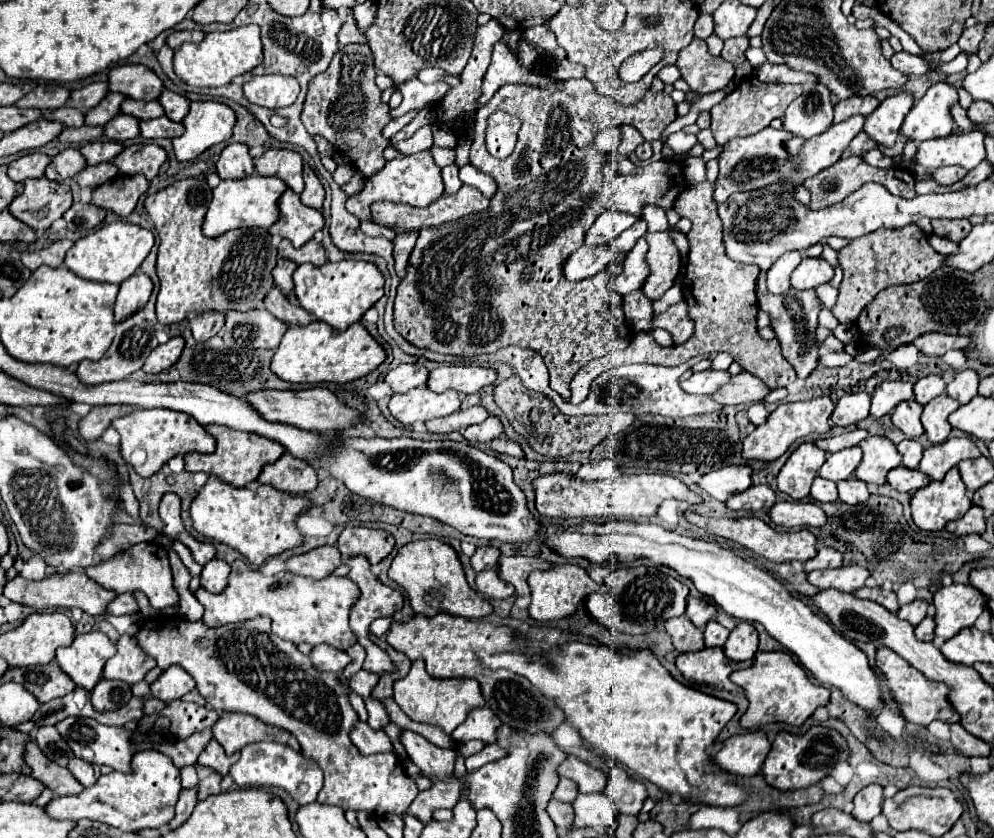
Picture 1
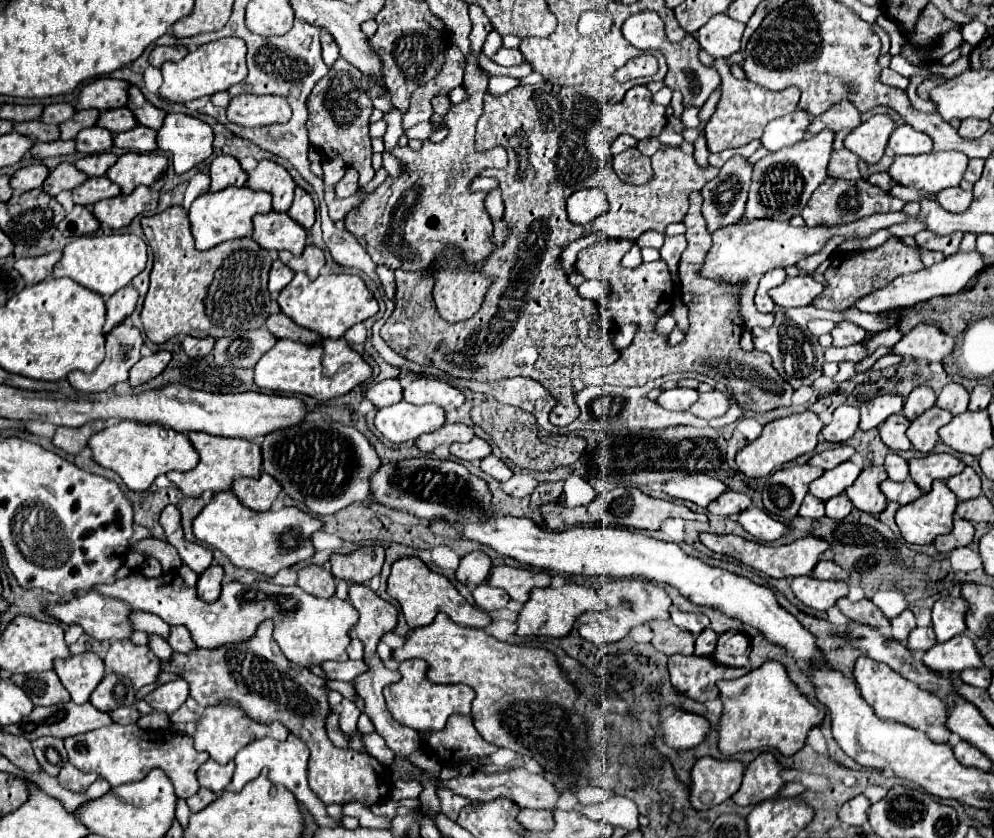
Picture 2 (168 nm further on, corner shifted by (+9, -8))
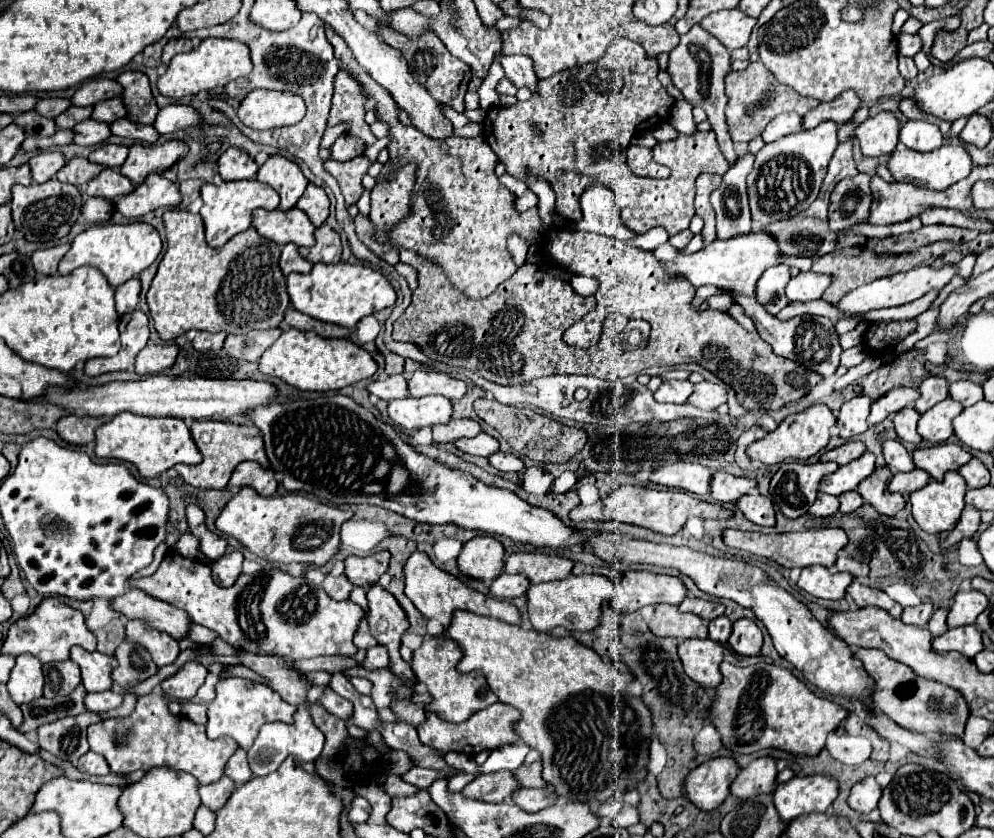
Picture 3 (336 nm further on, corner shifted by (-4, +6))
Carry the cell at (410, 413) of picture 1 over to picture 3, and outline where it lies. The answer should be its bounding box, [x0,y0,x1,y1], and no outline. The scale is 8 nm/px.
[388,396,452,430]

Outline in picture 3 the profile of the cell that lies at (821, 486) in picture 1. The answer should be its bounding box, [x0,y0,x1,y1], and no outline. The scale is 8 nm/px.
[808,492,838,518]

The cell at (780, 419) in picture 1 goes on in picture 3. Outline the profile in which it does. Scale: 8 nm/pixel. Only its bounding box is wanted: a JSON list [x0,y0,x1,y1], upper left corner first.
[746,404,836,466]

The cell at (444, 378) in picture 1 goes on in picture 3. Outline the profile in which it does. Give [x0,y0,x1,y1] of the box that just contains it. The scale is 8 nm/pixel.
[408,370,466,402]

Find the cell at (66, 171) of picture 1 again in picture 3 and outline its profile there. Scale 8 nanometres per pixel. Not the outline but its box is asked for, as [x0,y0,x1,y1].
[58,158,102,186]

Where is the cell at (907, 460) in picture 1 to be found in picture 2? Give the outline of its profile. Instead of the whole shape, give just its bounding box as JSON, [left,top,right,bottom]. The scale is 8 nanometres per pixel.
[883,452,909,482]

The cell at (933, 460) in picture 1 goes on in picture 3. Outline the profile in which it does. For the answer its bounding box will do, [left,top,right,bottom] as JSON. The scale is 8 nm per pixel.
[912,444,970,482]

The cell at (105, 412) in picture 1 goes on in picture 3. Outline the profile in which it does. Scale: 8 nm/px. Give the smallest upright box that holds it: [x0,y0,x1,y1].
[56,416,102,446]

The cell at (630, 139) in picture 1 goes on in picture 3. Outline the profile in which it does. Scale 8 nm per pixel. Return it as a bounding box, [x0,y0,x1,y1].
[626,146,670,178]

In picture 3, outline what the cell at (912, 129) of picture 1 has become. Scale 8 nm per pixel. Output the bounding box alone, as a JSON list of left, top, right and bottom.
[900,120,942,152]

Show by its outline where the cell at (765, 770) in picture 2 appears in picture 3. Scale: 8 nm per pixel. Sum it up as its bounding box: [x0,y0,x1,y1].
[730,758,778,800]

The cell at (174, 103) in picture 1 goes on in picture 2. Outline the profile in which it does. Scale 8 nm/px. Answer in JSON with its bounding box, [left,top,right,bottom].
[127,86,167,128]

